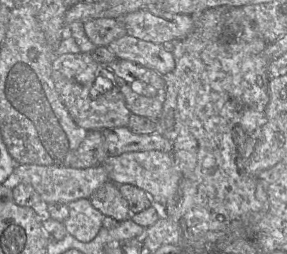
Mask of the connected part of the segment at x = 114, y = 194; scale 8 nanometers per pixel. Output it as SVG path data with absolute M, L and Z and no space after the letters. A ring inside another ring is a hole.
M110 180L100 186L90 196L89 201L104 216L111 217L118 222L131 216L127 201L120 193L119 186Z

